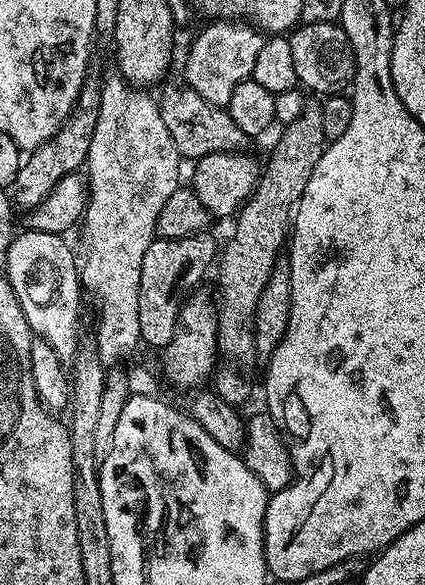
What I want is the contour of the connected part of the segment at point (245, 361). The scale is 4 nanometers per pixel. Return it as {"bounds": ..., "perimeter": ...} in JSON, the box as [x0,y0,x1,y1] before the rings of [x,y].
{"bounds":[212,103,328,406],"perimeter":[[[307,103],[304,114],[300,114],[296,122],[285,125],[281,131],[282,137],[270,161],[261,169],[258,187],[238,209],[233,221],[234,233],[216,260],[219,361],[214,369],[212,388],[221,400],[233,406],[242,406],[254,392],[254,367],[260,363],[254,345],[254,311],[264,286],[268,286],[271,274],[279,267],[278,255],[281,252],[283,255],[284,245],[291,235],[294,212],[328,143],[321,103]]]}

